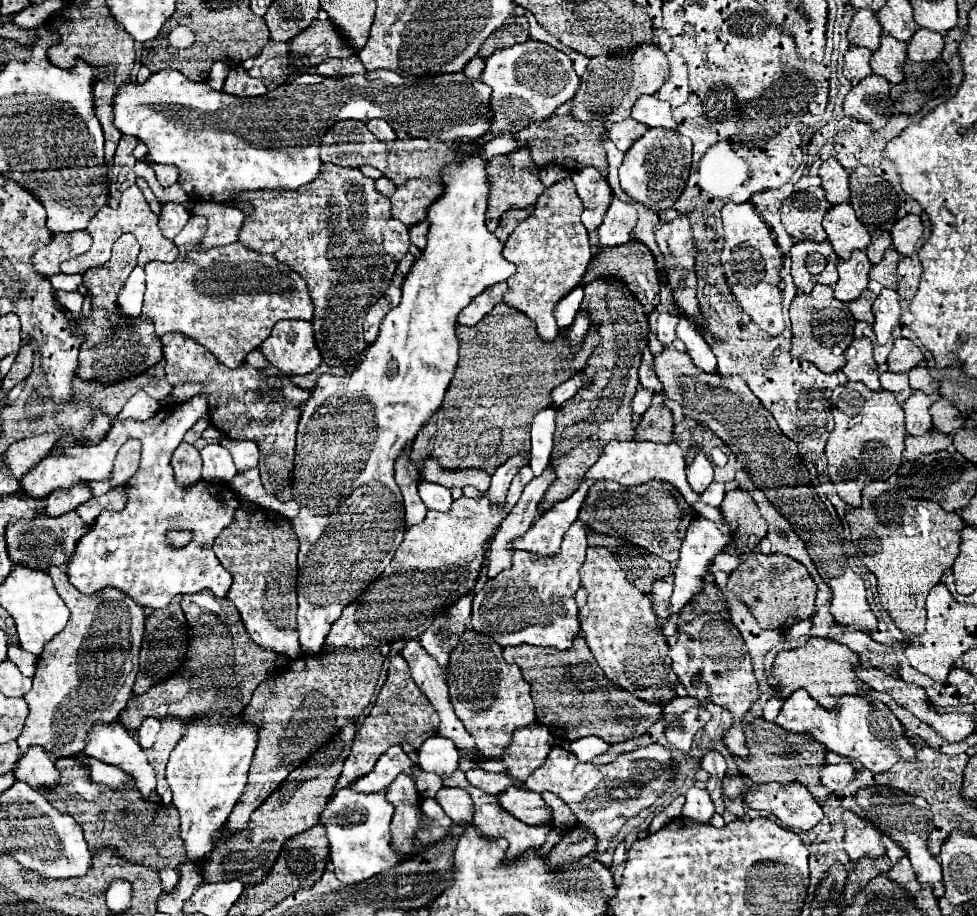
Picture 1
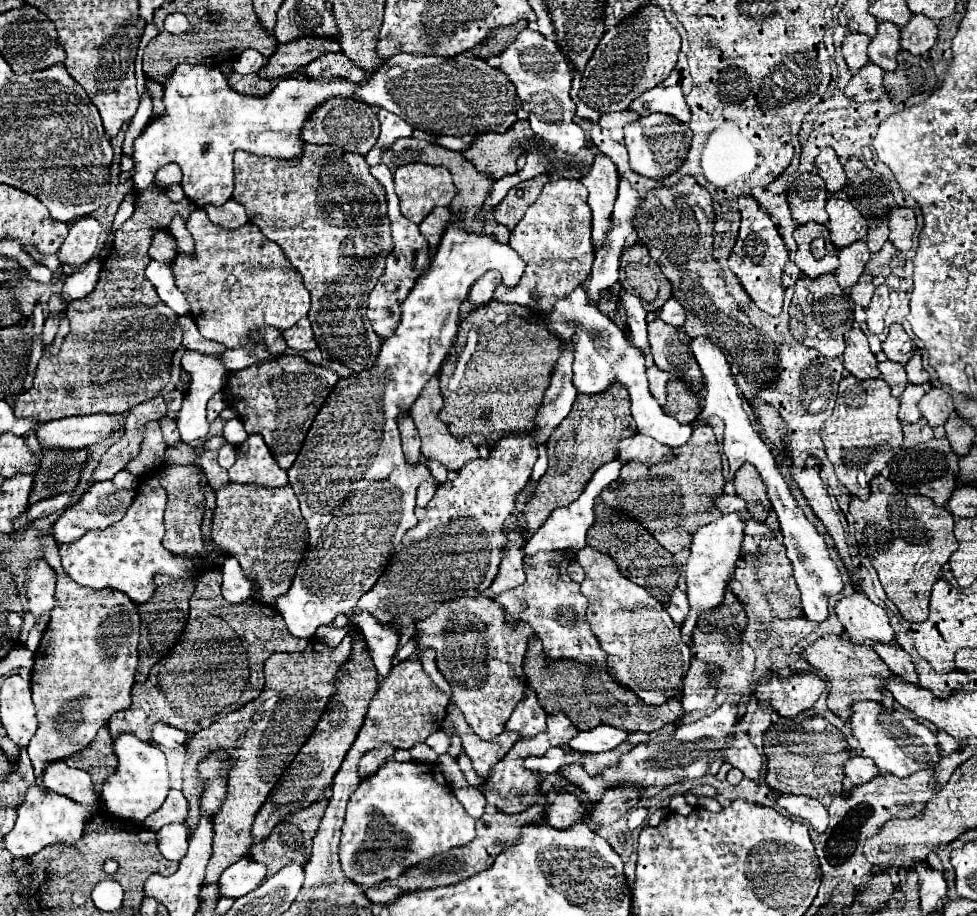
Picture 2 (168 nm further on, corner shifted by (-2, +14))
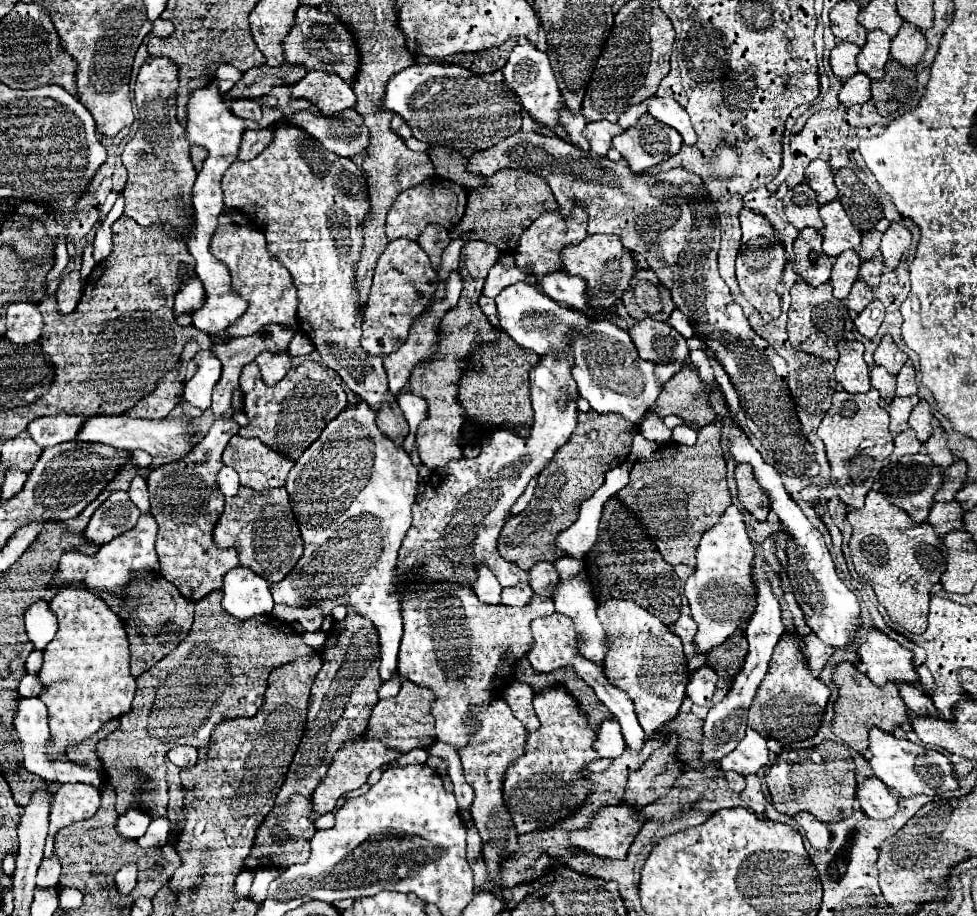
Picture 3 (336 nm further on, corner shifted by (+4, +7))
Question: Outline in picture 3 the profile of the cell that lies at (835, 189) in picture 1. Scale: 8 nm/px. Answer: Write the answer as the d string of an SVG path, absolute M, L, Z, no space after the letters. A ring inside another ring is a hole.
M821 159L811 161L809 167L805 169L805 181L817 193L817 201L821 205L831 203L837 197L837 187L833 183L833 171L825 161Z

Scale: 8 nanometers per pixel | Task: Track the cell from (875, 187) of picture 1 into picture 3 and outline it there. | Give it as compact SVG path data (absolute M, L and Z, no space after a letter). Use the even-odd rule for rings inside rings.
M843 167L835 173L835 185L839 189L837 199L845 207L849 219L859 231L869 231L883 219L883 207L877 197L863 185L853 169Z

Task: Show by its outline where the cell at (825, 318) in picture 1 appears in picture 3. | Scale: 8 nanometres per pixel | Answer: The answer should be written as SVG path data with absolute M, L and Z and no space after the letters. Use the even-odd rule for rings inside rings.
M797 281L791 287L791 307L789 307L789 323L787 333L789 341L795 349L817 355L825 361L837 361L837 343L845 339L853 329L853 321L849 317L849 309L843 301L835 299L831 293L831 283L823 283L819 287L811 287L805 281Z

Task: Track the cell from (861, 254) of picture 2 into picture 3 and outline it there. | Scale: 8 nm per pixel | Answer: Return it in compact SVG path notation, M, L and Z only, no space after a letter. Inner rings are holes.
M847 249L839 257L835 257L835 265L829 281L833 285L833 295L837 299L845 299L849 295L851 285L859 275L859 265L861 265L861 259L853 249Z

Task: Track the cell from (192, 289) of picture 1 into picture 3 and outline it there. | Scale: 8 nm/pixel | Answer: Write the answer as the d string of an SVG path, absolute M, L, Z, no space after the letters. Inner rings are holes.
M237 225L219 229L211 243L211 253L223 261L231 273L231 287L239 297L243 297L249 307L233 325L227 327L227 337L241 337L257 333L265 325L295 325L297 323L297 289L293 285L291 273L265 249L265 235L251 225Z

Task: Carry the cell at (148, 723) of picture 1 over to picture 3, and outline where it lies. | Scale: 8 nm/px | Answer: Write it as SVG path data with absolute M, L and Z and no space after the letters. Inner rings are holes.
M173 747L167 757L171 759L171 763L175 763L177 767L189 767L195 765L197 759L197 749L195 747Z

